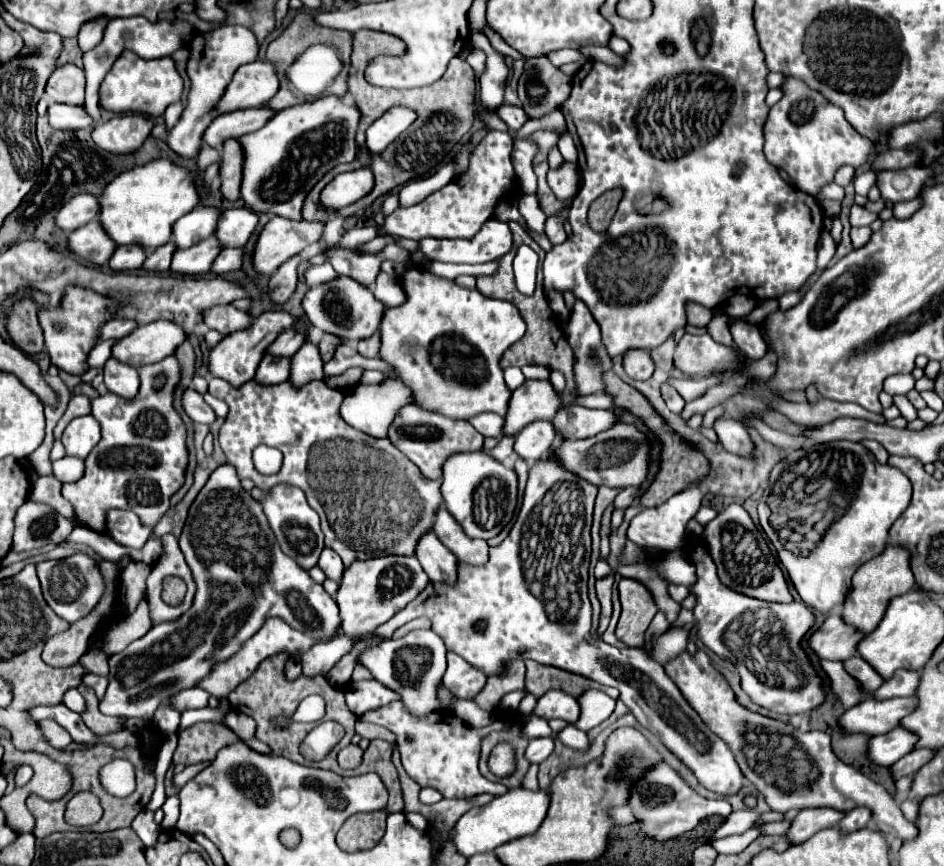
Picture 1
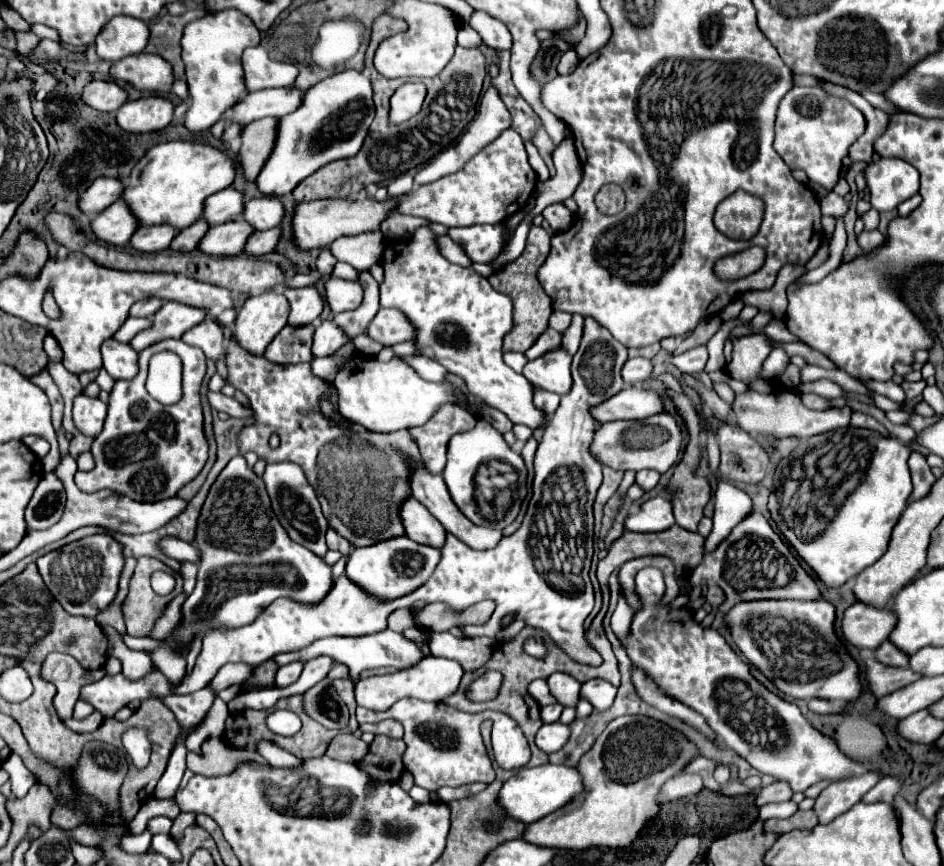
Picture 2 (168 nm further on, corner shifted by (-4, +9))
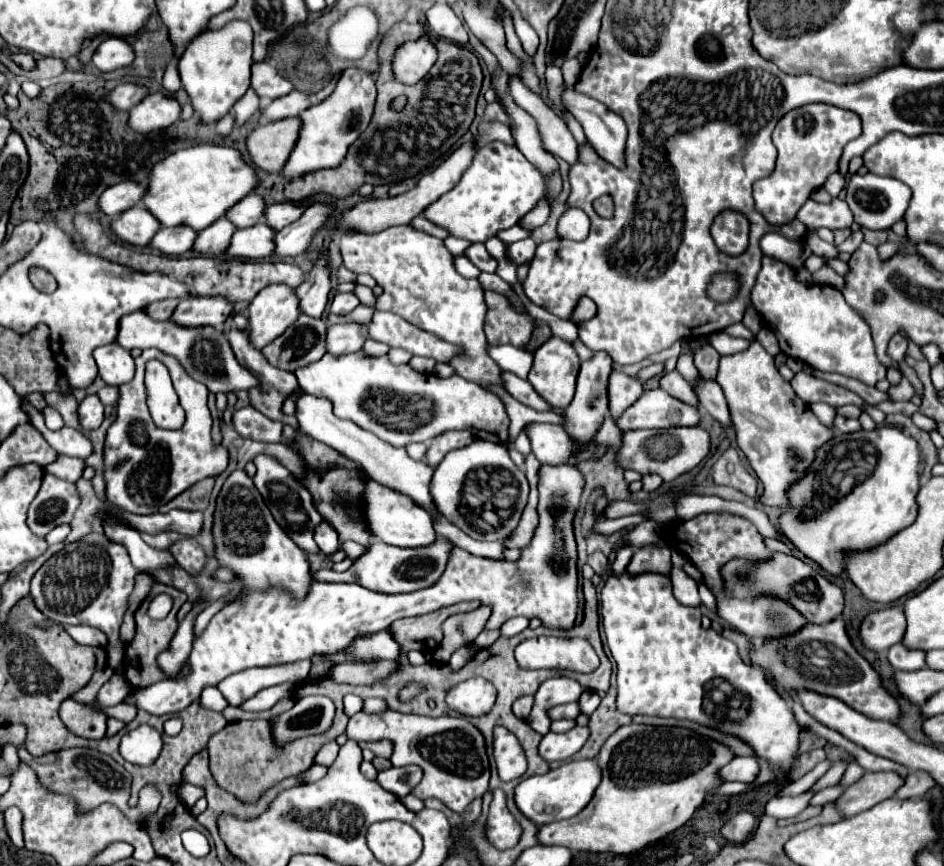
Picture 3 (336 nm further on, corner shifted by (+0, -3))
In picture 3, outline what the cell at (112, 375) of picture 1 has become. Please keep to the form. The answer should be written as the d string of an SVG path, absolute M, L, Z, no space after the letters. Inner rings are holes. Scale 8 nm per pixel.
M117 342L97 348L93 356L99 366L99 376L105 380L105 384L121 386L121 384L131 382L135 374L133 358L125 348L119 348Z

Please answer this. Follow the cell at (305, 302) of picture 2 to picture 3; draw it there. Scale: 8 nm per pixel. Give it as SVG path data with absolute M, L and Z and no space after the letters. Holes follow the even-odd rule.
M319 258L311 270L311 278L301 286L293 288L293 294L297 296L297 302L303 314L321 318L327 304L329 290L331 290L331 278L327 272L327 260Z

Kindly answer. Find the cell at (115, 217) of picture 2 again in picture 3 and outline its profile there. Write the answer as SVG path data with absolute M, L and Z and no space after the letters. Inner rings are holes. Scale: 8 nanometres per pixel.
M141 204L125 210L121 218L111 222L111 232L137 248L145 248L159 228L159 222Z

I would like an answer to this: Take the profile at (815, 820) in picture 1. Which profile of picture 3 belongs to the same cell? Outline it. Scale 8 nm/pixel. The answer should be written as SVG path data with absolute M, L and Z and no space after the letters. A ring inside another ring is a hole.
M865 772L861 780L847 786L845 792L833 802L835 810L843 818L851 818L871 806L891 798L895 790L903 784L903 778L895 772Z

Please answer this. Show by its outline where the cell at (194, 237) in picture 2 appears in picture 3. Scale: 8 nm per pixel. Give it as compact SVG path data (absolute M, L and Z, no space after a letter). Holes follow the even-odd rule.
M219 218L215 224L199 232L191 252L193 254L203 254L203 256L221 256L231 242L231 236L235 232L235 226L229 224L227 218Z

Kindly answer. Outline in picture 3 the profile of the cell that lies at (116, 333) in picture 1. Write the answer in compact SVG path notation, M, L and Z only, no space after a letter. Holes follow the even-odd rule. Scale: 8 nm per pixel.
M161 300L161 302L155 302L155 304L149 304L145 308L147 316L151 316L153 320L167 320L171 316L171 312L175 310L175 304L179 304L179 300Z

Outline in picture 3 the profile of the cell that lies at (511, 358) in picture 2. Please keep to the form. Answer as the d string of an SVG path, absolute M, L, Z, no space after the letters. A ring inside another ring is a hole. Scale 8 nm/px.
M491 346L489 356L499 364L503 372L511 372L519 378L527 378L527 372L533 364L533 356L529 350L521 350L515 346Z

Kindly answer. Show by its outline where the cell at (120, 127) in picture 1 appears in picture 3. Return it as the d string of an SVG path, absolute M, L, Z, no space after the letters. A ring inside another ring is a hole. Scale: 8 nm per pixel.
M149 94L129 112L129 126L139 134L163 130L177 122L181 106L173 96Z

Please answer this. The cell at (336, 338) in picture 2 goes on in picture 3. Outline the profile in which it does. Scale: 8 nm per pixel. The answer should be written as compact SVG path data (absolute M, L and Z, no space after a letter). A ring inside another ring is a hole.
M337 324L327 328L327 354L343 356L359 352L367 338L367 326L359 324Z

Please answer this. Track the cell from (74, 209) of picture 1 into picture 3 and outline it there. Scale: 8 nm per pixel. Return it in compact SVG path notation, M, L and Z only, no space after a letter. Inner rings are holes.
M129 180L129 182L119 182L119 184L107 188L99 196L97 204L105 216L115 218L117 214L125 212L127 208L133 208L135 204L139 204L141 196L143 196L143 186Z

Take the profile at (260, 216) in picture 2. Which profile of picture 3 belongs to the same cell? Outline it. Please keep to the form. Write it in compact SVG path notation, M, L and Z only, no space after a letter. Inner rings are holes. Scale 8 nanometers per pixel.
M283 202L283 204L273 204L273 206L267 206L265 212L263 212L263 218L265 218L265 224L273 230L281 230L285 228L287 224L295 222L299 216L303 214L303 208L297 206L297 204L291 204L291 202Z

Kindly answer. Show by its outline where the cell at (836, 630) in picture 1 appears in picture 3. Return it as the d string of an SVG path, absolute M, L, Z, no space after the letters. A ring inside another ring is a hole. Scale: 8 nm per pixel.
M891 606L879 612L871 612L859 626L859 640L867 650L885 652L893 644L901 642L905 632L905 616L901 606Z

